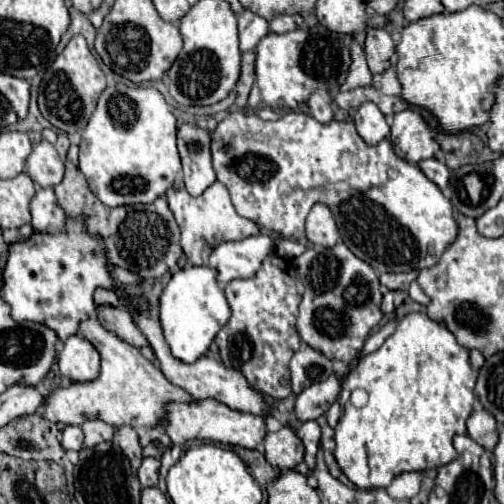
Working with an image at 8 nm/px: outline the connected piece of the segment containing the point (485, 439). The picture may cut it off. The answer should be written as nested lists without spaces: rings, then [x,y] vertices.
[[[474,410],[466,420],[468,436],[478,442],[484,450],[492,450],[498,442],[498,422],[486,410]]]

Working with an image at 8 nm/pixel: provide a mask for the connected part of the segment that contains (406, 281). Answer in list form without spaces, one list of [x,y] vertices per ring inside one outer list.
[[[404,272],[404,274],[382,274],[380,284],[388,290],[408,290],[410,282],[418,276],[418,272]]]

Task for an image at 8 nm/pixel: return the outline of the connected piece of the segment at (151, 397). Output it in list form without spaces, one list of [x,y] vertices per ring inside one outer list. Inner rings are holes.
[[[92,316],[88,322],[84,322],[84,326],[80,326],[80,336],[84,336],[100,352],[100,358],[102,358],[100,376],[94,382],[86,382],[86,384],[76,382],[66,388],[54,388],[44,398],[44,404],[40,406],[40,412],[46,420],[50,420],[54,424],[80,426],[86,420],[100,418],[100,420],[112,424],[114,428],[124,426],[124,424],[128,424],[132,428],[140,428],[140,426],[156,428],[166,418],[168,404],[194,402],[194,398],[186,390],[168,382],[166,376],[154,364],[150,364],[142,356],[140,350],[136,350],[134,346],[128,346],[126,342],[120,342],[120,338],[116,338],[116,334],[104,330],[100,326],[100,322],[96,320],[96,316]]]

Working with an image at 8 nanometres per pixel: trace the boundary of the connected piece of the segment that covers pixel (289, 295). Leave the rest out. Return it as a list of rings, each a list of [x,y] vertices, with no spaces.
[[[270,254],[262,262],[256,276],[230,282],[224,288],[224,294],[232,308],[232,316],[216,336],[222,364],[242,372],[254,390],[276,400],[288,398],[292,394],[288,362],[302,344],[296,332],[296,318],[304,284],[300,282],[294,264],[276,254]]]

